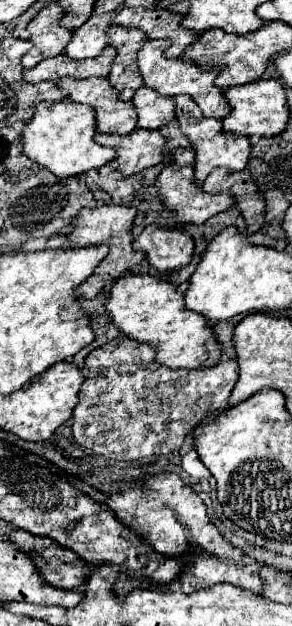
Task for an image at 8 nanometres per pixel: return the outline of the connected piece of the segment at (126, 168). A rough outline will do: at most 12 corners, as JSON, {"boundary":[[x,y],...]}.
{"boundary":[[137,128],[127,136],[99,132],[95,142],[117,150],[127,176],[167,160],[167,138]]}

